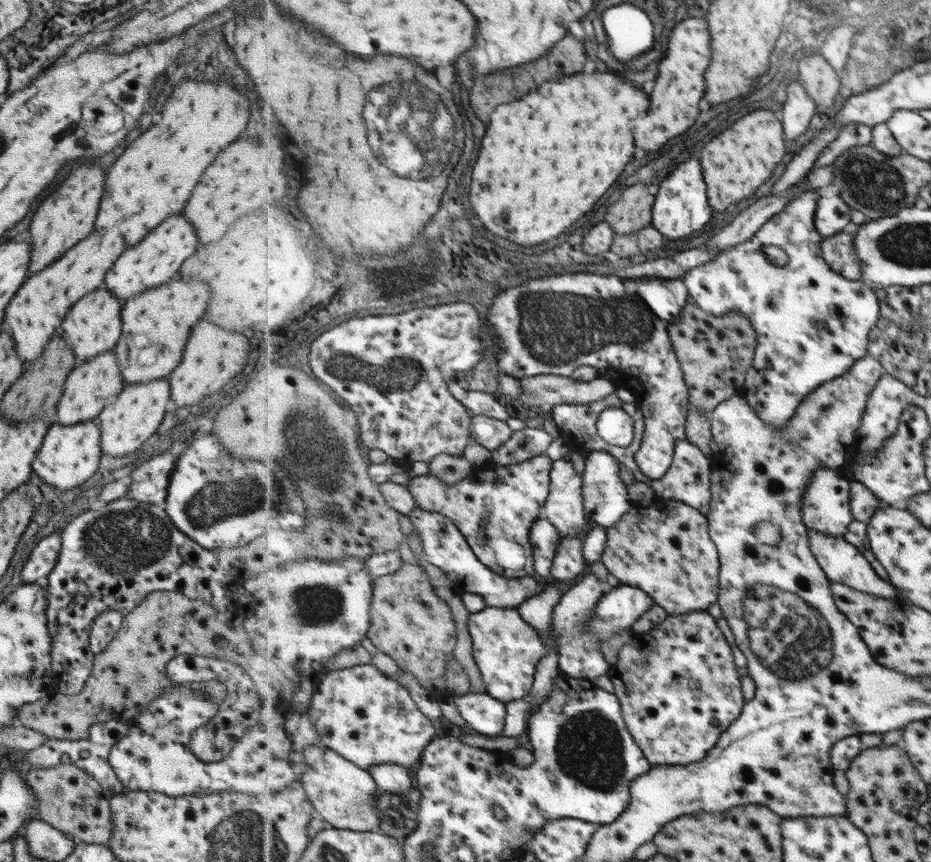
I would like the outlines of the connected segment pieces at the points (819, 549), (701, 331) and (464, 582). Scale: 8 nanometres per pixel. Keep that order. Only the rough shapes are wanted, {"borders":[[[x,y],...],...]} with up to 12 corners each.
{"borders":[[[810,529],[832,582],[899,602],[898,590],[846,537]],[[689,303],[669,332],[692,408],[742,392],[759,335]],[[444,514],[409,517],[426,560],[457,592],[518,608],[541,590],[538,576],[507,578],[483,564]]]}

